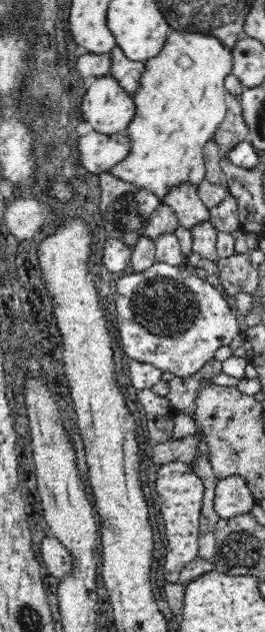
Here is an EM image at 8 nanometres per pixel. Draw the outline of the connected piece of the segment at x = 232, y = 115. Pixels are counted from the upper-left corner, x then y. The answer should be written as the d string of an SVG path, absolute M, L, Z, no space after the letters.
M226 93L225 101L227 104L226 114L220 122L220 127L214 133L214 142L218 144L218 149L222 153L228 153L230 149L236 147L240 143L247 142L249 128L243 118L243 112L239 98Z

